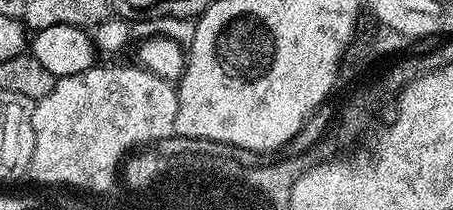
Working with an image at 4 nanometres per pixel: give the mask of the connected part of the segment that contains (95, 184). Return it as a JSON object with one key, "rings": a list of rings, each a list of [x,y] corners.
{"rings":[[[94,63],[77,75],[58,77],[51,95],[33,105],[35,151],[28,176],[41,185],[103,189],[112,182],[117,152],[174,136],[176,114],[176,88],[133,63]]]}

